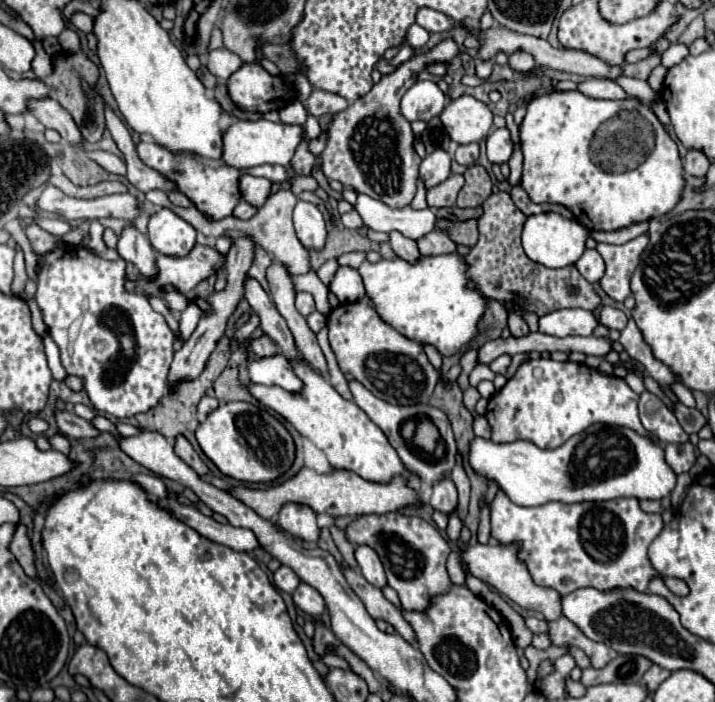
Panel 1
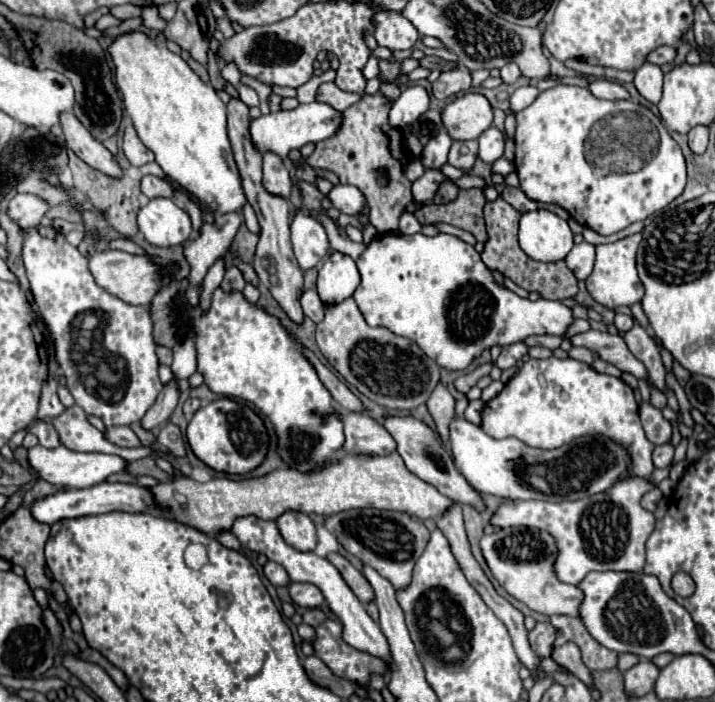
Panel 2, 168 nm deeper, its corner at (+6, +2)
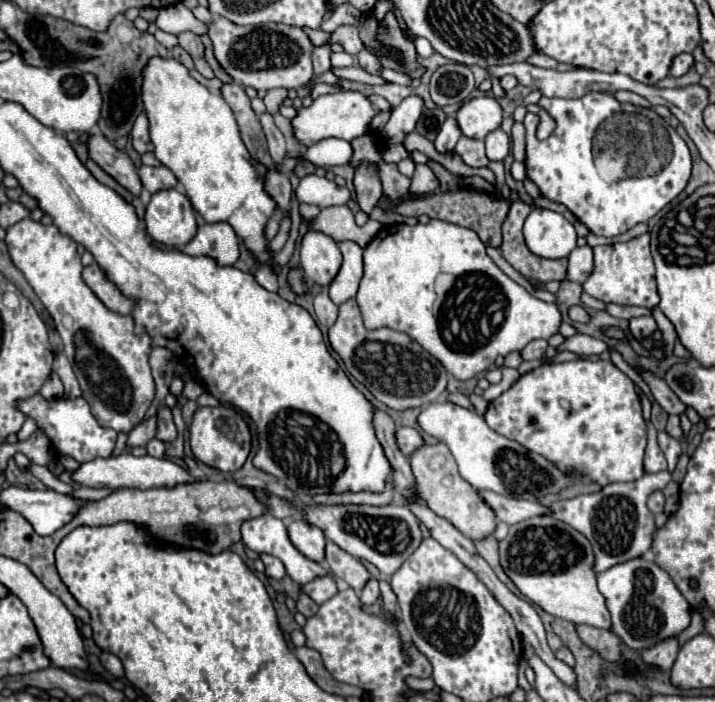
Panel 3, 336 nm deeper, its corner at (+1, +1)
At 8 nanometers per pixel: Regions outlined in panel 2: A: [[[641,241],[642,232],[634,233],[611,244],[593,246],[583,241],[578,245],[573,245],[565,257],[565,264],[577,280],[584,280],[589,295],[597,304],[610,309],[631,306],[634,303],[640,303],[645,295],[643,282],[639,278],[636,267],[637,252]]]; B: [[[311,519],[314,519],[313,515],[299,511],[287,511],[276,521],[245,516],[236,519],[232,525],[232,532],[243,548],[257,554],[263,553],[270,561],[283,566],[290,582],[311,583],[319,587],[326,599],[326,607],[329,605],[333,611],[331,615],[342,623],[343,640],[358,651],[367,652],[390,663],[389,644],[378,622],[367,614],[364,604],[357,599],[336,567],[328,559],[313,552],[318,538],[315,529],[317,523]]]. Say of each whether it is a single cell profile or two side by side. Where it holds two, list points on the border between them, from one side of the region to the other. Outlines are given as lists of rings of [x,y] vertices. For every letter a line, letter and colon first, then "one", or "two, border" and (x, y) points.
A: two, border (596, 246), (592, 269), (586, 280)
B: two, border (276, 521), (275, 524), (278, 531), (287, 543), (299, 550), (310, 550), (312, 552)

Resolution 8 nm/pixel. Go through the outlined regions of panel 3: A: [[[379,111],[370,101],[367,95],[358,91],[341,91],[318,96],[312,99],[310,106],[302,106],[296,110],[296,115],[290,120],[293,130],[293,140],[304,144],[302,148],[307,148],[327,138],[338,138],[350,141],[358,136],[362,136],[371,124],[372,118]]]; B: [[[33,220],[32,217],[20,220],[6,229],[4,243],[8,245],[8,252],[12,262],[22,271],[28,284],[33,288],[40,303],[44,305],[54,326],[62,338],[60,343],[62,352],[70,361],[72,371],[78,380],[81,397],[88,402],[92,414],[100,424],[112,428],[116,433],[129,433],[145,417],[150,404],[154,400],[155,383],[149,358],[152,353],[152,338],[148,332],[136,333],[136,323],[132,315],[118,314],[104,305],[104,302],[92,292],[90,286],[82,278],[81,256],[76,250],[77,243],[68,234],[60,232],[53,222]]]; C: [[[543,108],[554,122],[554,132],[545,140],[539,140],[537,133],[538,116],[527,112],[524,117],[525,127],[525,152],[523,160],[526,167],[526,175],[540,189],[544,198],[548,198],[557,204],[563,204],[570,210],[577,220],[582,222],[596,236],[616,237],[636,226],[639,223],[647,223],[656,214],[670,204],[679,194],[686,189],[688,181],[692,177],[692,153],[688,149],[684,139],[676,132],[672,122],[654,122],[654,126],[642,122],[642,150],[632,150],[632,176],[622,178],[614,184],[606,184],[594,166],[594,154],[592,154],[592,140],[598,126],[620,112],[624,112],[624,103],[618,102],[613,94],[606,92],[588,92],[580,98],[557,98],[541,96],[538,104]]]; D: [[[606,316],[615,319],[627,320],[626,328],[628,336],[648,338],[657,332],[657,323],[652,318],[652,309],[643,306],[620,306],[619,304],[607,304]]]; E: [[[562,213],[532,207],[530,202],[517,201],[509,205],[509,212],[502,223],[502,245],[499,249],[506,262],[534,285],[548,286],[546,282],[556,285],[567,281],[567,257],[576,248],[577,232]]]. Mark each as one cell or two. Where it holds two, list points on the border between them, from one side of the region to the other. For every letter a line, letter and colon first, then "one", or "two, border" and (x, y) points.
A: one
B: one
C: one
D: two, border (651, 315), (635, 316), (627, 321)
E: two, border (533, 207), (521, 228), (525, 245), (541, 257), (566, 258)

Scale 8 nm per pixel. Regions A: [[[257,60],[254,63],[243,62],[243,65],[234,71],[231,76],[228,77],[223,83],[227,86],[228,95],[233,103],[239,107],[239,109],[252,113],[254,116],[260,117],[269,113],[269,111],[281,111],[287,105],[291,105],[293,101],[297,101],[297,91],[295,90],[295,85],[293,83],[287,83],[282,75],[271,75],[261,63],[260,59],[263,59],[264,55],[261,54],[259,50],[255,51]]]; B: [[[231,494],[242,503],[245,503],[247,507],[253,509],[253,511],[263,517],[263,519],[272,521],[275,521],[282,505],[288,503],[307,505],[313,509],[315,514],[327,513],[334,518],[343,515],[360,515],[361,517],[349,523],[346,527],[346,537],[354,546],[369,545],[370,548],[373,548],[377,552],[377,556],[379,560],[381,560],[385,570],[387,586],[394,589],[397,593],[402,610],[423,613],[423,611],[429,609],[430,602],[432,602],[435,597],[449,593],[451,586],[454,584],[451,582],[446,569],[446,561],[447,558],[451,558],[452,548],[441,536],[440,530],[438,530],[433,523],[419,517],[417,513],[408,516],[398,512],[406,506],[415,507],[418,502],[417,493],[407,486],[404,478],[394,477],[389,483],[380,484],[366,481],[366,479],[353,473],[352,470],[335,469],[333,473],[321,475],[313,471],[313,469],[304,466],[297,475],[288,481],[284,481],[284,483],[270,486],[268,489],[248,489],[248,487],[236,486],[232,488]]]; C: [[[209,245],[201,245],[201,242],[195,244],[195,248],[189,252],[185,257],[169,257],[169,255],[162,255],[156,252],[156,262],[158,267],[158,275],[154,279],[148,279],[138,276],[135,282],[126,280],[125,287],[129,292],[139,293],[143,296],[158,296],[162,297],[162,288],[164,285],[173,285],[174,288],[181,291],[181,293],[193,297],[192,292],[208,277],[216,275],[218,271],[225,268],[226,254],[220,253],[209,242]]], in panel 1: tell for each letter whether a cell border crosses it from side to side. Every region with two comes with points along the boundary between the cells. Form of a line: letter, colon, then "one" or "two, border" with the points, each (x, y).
A: one
B: two, border (397, 512), (390, 511), (360, 515)
C: one

